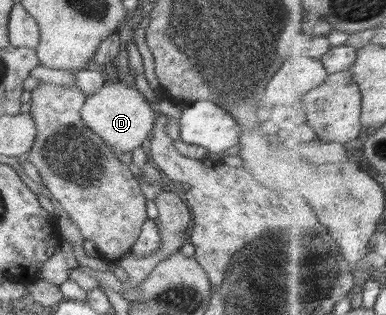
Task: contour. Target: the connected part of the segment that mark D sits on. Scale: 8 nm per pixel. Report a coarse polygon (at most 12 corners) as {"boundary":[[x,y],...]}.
{"boundary":[[123,82],[86,97],[80,115],[117,156],[150,136],[154,111]]}

